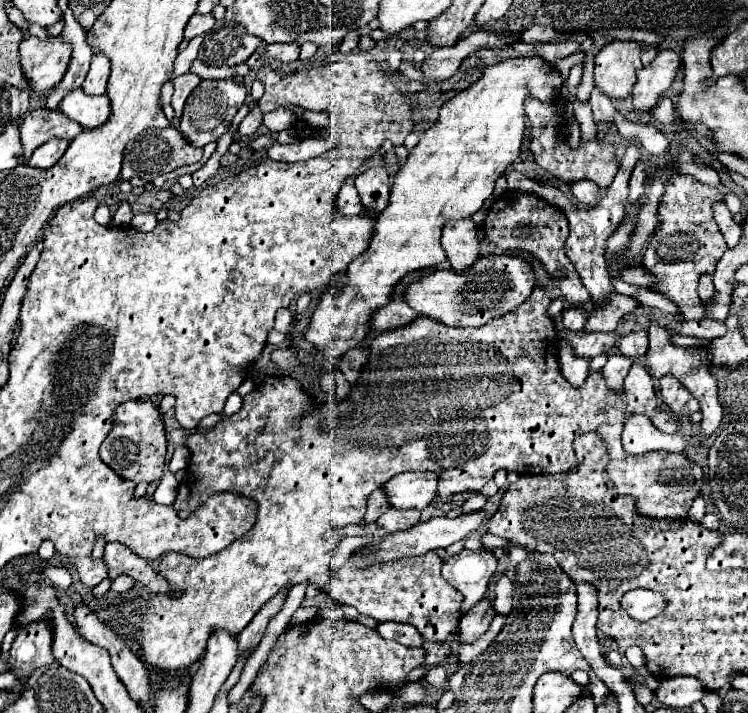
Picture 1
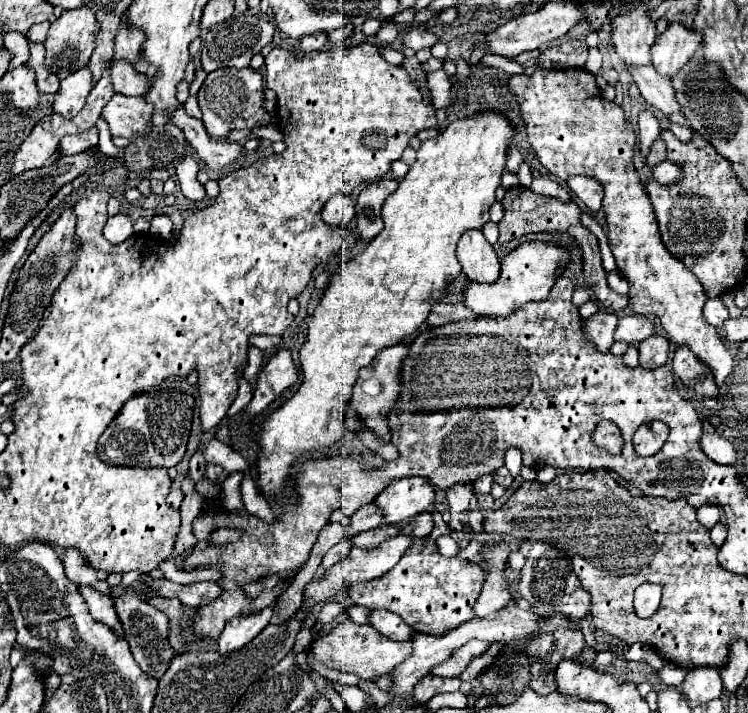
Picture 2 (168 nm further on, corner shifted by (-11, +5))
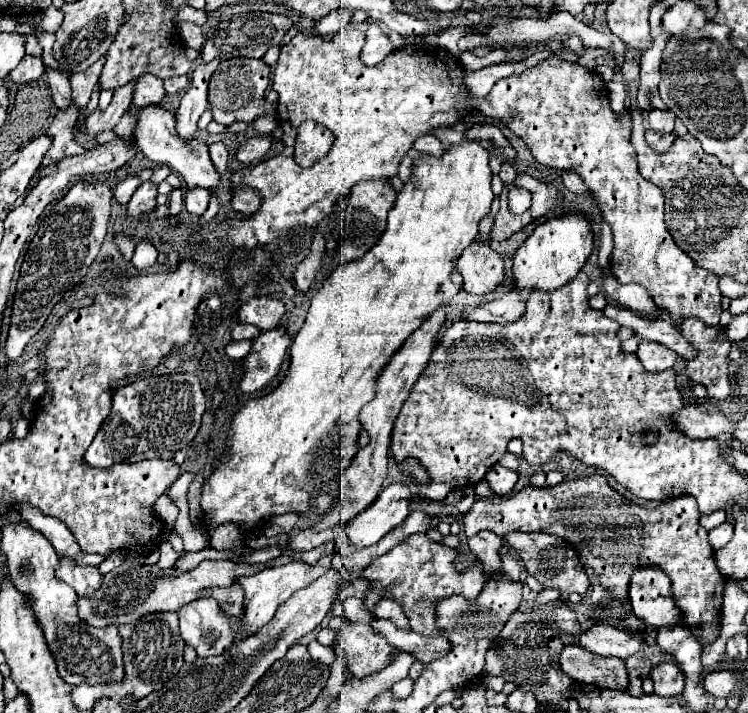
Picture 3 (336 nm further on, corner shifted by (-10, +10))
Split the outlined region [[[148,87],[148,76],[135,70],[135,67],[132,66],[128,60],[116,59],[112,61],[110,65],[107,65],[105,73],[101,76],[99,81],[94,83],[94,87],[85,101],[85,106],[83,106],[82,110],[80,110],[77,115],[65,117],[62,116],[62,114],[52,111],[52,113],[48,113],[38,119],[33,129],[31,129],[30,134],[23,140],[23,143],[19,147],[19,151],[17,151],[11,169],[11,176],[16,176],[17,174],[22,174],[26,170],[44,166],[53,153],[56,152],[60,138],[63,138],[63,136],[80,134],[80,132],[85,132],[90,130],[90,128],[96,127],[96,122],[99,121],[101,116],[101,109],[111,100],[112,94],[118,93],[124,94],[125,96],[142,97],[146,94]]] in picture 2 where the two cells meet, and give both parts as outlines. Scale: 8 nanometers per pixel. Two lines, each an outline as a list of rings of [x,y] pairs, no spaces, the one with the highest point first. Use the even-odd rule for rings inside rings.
[[[116,59],[110,63],[110,78],[114,93],[131,97],[142,97],[146,94],[148,76],[135,70],[126,59]]]
[[[107,65],[105,73],[97,83],[94,83],[94,87],[85,101],[85,106],[83,106],[82,110],[80,110],[77,115],[73,117],[65,117],[62,116],[62,114],[52,111],[52,113],[48,113],[38,119],[35,126],[33,126],[33,129],[31,129],[30,134],[23,140],[23,143],[19,147],[19,151],[17,151],[11,169],[11,176],[16,176],[17,174],[22,174],[26,170],[44,166],[53,153],[56,152],[60,138],[63,138],[63,136],[80,134],[80,132],[85,132],[90,130],[90,128],[96,127],[96,122],[99,121],[101,116],[101,109],[105,107],[105,104],[111,100],[111,96],[114,94],[109,71],[110,65]]]

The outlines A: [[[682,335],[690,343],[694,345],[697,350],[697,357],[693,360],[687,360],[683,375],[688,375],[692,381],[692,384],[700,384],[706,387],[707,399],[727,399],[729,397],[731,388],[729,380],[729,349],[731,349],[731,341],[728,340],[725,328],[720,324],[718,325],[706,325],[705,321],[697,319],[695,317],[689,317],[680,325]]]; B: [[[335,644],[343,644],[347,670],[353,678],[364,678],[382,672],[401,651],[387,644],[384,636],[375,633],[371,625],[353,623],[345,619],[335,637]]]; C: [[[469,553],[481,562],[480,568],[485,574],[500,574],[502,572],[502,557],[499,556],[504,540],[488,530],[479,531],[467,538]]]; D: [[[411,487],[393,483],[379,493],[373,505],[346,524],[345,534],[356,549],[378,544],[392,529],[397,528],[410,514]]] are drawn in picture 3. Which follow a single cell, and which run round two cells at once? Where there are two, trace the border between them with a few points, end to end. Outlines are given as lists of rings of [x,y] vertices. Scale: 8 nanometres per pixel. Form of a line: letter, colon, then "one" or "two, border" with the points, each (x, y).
A: one
B: one
C: one
D: one

